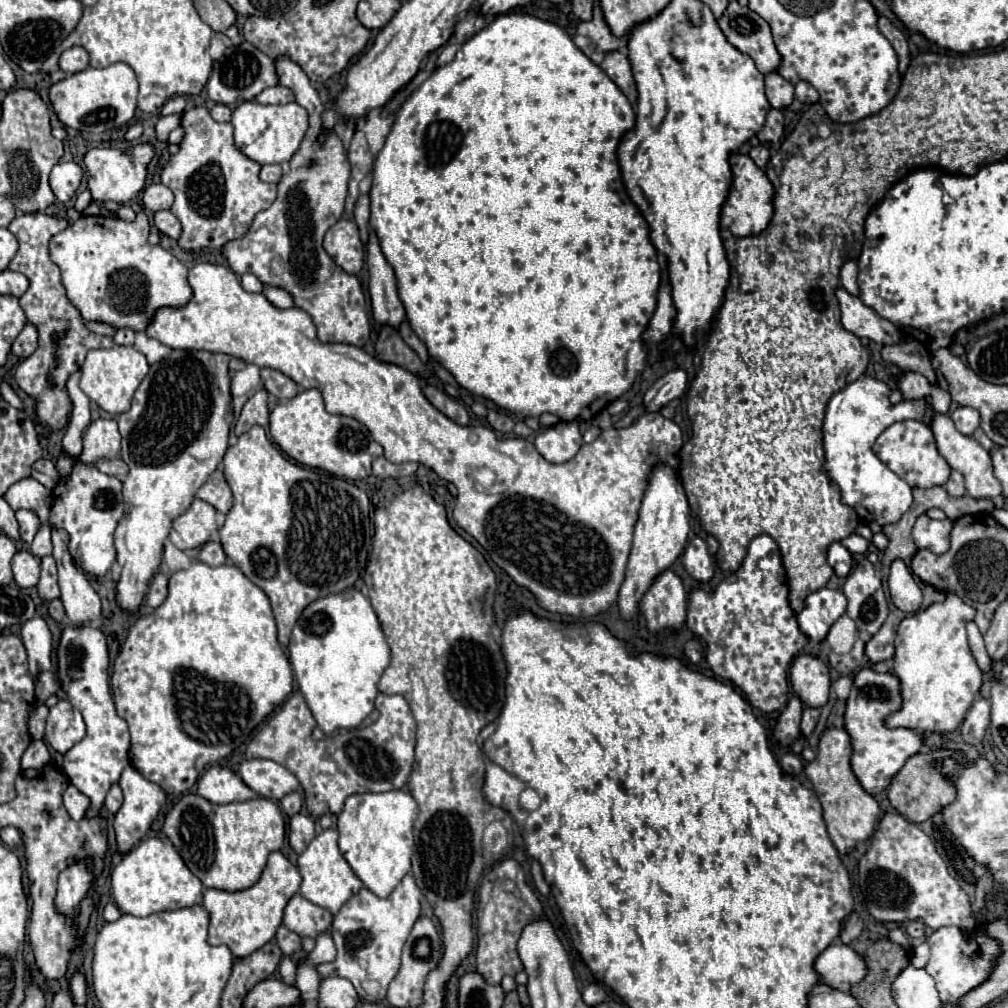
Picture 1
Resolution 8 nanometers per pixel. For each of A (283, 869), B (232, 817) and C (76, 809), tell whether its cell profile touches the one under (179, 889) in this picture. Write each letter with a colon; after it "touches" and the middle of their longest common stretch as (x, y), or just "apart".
A: touches (202, 895)
B: touches (183, 861)
C: apart

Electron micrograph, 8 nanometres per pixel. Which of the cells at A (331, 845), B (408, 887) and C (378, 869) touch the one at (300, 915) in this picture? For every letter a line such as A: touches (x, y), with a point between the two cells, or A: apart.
A: touches (315, 903)
B: touches (331, 922)
C: apart

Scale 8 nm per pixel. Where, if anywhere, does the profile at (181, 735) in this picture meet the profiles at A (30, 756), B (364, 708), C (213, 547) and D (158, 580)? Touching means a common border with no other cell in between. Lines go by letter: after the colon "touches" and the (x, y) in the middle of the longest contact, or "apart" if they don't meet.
A: apart
B: touches (291, 667)
C: touches (210, 564)
D: touches (166, 596)

